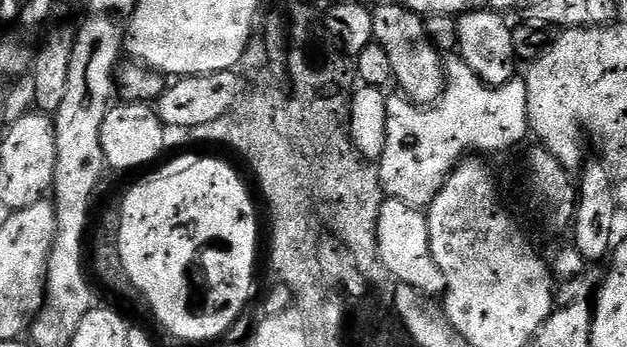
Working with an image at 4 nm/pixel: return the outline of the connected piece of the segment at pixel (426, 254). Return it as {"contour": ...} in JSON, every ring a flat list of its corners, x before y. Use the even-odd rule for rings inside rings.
{"contour":[[384,199,377,222,377,242,379,257,401,284,413,286,432,298,442,297,445,280,441,270,437,270,429,250,429,230,426,215,420,209,409,206,400,200]]}

